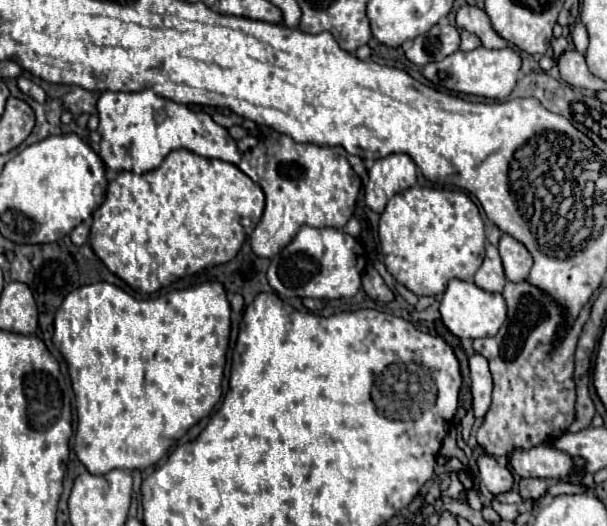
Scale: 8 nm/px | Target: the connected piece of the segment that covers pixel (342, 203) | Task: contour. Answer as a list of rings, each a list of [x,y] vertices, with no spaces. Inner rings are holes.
[[[278,131],[264,135],[254,149],[242,155],[238,167],[258,183],[266,195],[262,219],[250,235],[252,251],[258,257],[274,257],[280,253],[296,237],[302,225],[342,229],[348,223],[362,189],[362,181],[344,155],[346,151],[342,147],[296,143]]]

